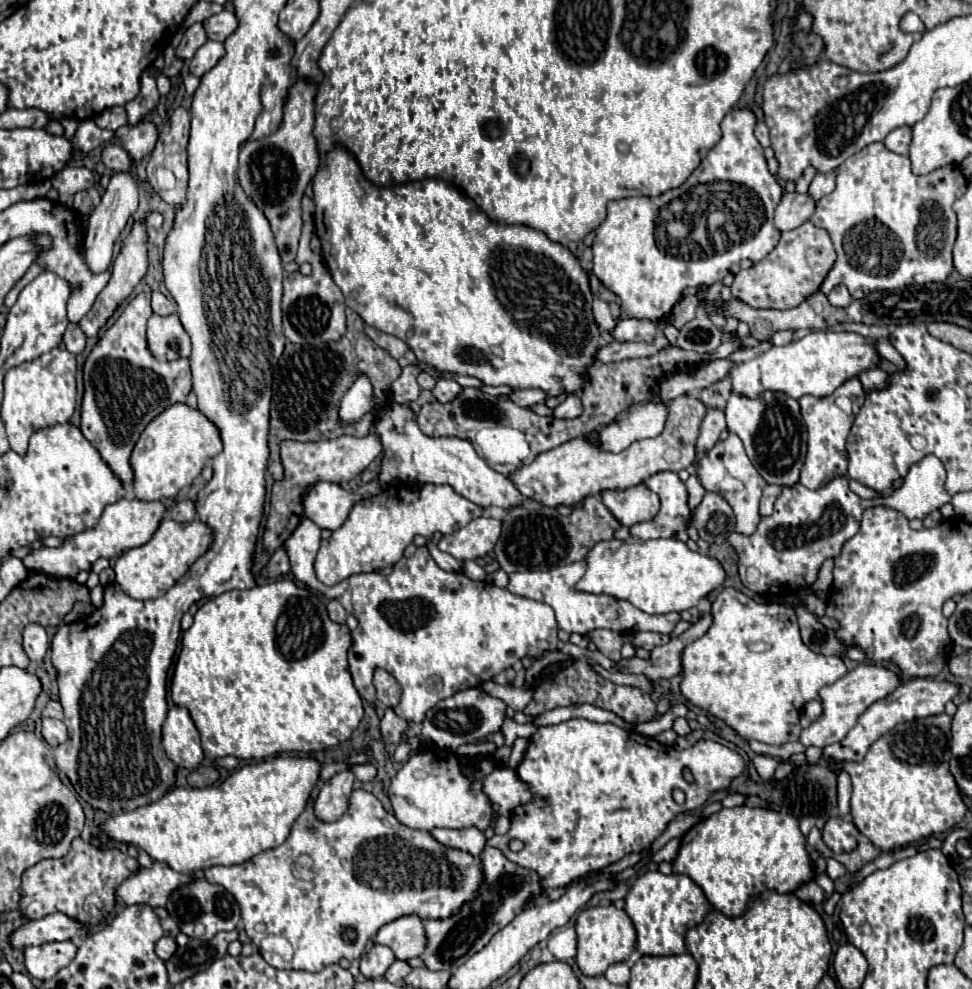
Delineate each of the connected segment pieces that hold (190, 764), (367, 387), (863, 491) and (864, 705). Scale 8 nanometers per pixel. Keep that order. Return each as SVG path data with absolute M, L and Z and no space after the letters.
M173 706L163 724L163 748L181 768L195 768L203 762L199 732L185 706Z
M359 376L355 380L355 384L349 388L349 392L341 400L339 418L343 420L343 424L353 424L363 414L367 414L371 408L373 408L371 384L369 384L369 380L365 376Z
M849 479L849 487L853 492L855 492L863 499L872 499L879 497L879 493L871 490L870 488L867 488L866 486L863 486L856 480Z
M859 664L857 668L849 670L843 678L839 678L837 682L823 686L819 690L821 696L821 706L823 706L823 714L805 730L801 730L801 738L799 742L807 748L807 746L829 746L835 742L841 742L845 738L845 734L855 726L857 722L857 714L863 714L873 702L889 696L895 688L899 686L899 676L883 666L875 666L875 664Z

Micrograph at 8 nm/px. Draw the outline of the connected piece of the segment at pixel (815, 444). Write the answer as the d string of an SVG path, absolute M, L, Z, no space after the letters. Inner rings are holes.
M849 378L845 380L833 394L823 396L823 398L815 398L815 396L803 396L799 398L799 406L801 406L801 416L807 424L807 432L809 432L809 448L807 448L807 458L805 458L805 466L801 470L801 484L807 486L809 490L817 490L823 484L827 484L829 480L837 478L837 476L845 476L847 474L847 436L849 430L853 426L853 420L857 416L857 410L861 408L865 400L865 390L859 382L859 378ZM839 396L847 396L853 402L853 410L851 414L843 412L835 400Z

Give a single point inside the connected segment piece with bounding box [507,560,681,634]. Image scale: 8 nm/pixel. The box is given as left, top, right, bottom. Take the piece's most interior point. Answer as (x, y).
(577, 612)

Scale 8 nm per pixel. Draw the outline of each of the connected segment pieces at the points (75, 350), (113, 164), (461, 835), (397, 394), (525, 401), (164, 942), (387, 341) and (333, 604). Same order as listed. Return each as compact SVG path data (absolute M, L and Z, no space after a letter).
M69 324L65 334L63 334L63 342L65 342L65 346L71 354L81 354L85 350L87 338L85 338L83 330L77 324Z
M109 144L109 146L103 150L103 162L105 162L105 166L111 168L113 172L131 172L129 154L127 154L121 146Z
M471 826L471 828L465 828L465 830L445 830L445 828L437 828L431 832L435 840L439 840L443 846L449 846L449 848L459 848L459 850L465 850L473 856L479 856L485 848L485 834Z
M415 364L403 366L401 376L399 376L399 378L393 382L393 386L391 386L391 396L393 396L393 400L395 400L397 404L409 404L409 402L413 402L413 400L419 398L421 388L419 388L419 384L417 384L417 376L419 376L421 372L423 372L423 370L421 370L419 366L415 366Z
M515 390L509 394L509 400L517 406L531 406L537 402L545 402L545 394L541 394L541 390Z
M163 936L163 938L155 944L155 952L157 952L157 956L159 956L161 960L169 960L175 950L177 950L177 942L175 942L175 938L171 938L171 936Z
M365 326L365 334L367 334L379 348L387 350L395 360L399 360L399 358L407 352L407 344L405 344L405 342L401 342L399 338L391 336L391 334L385 334L385 332L377 330L377 328Z
M331 600L327 604L327 610L329 610L329 618L333 622L339 622L339 624L345 624L345 618L347 618L347 610L341 606L339 600Z

